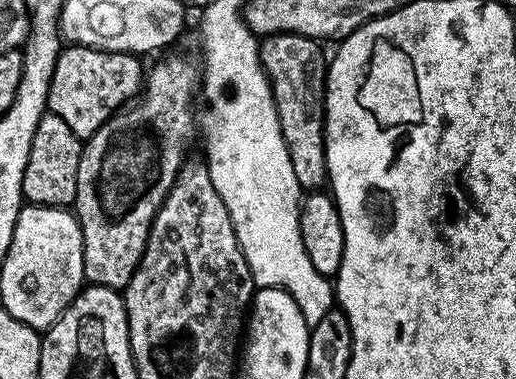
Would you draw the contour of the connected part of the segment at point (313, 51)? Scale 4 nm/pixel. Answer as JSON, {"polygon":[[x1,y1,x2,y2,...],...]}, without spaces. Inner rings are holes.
{"polygon":[[297,33,268,35,260,41,260,61,264,64,264,74,272,85,272,98,278,111,278,123,290,164,294,166,294,179,298,179,301,190,316,191,328,180,326,167,326,143,324,142,324,84,328,78,328,61,321,42]]}

